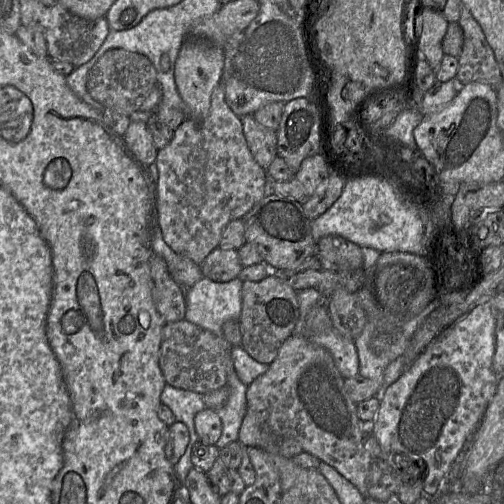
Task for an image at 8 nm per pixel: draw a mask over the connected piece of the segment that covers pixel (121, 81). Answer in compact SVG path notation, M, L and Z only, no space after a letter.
M125 49L107 51L87 75L86 87L89 95L106 108L111 108L125 116L130 116L140 107L157 85L157 75L150 60L139 53Z

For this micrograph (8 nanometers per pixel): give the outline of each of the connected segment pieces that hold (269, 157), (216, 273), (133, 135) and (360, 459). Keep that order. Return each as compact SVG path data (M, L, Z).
M253 115L240 117L243 133L256 162L267 171L277 157L278 132L259 124Z
M215 248L200 265L204 277L229 282L238 277L243 266L236 249Z
M131 121L122 137L127 151L144 166L154 164L158 150L153 144L146 123Z
M291 335L280 347L269 369L256 378L246 391L246 413L239 429L238 442L246 447L258 447L286 458L309 453L336 469L365 497L369 489L367 477L373 459L364 445L365 424L357 415L355 404L344 387L332 355L325 348L304 336Z

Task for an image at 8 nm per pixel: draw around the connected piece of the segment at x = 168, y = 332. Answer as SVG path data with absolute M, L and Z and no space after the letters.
M187 320L166 323L162 332L159 365L166 384L205 394L226 385L227 353L232 346L221 336Z

